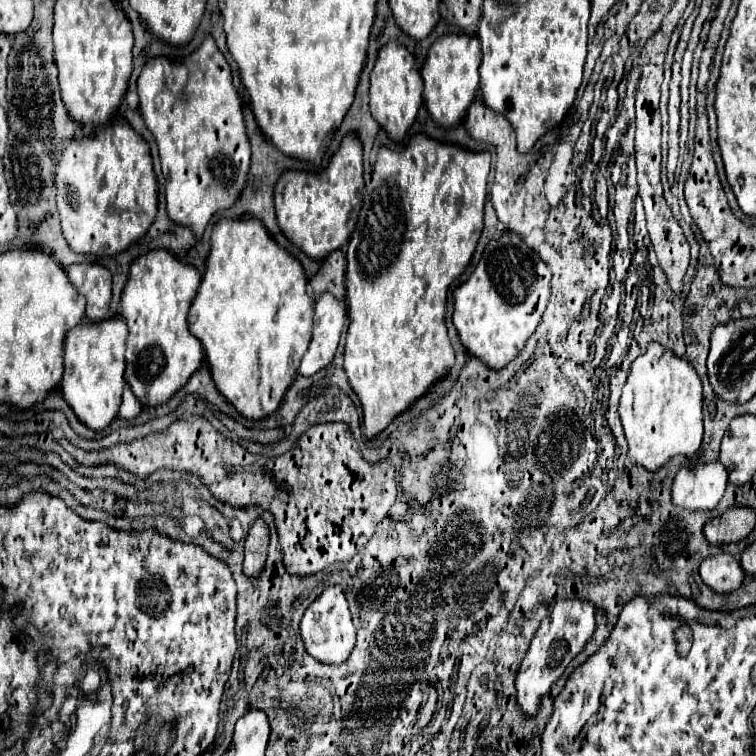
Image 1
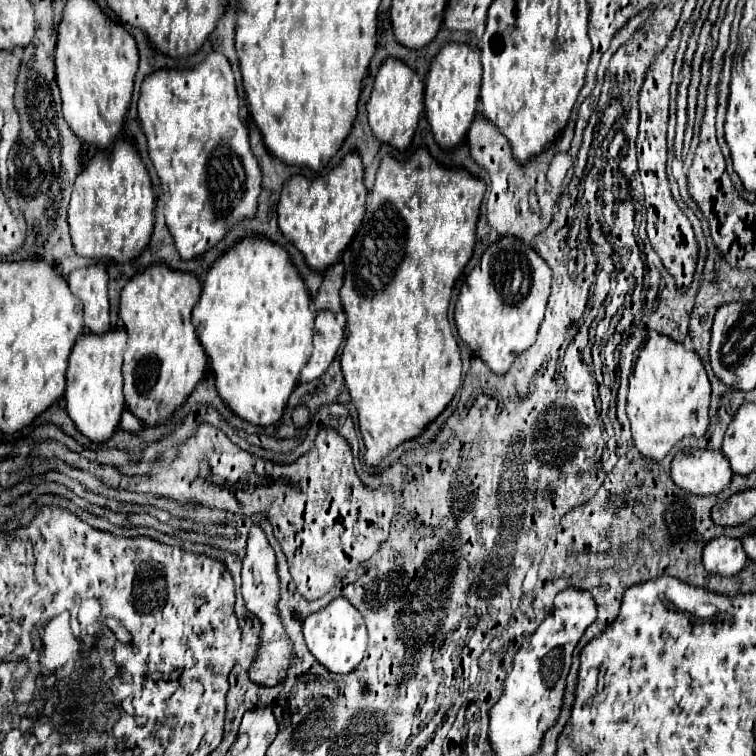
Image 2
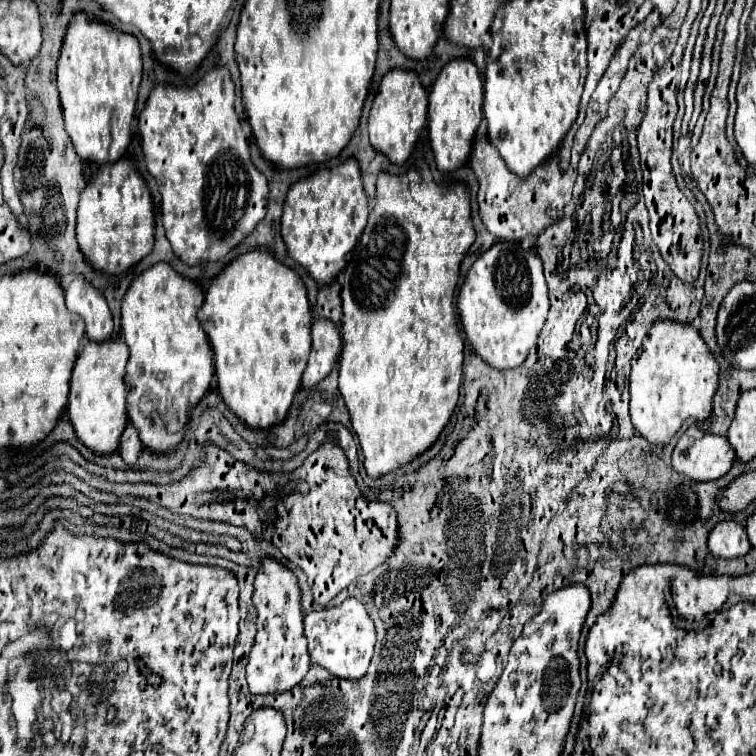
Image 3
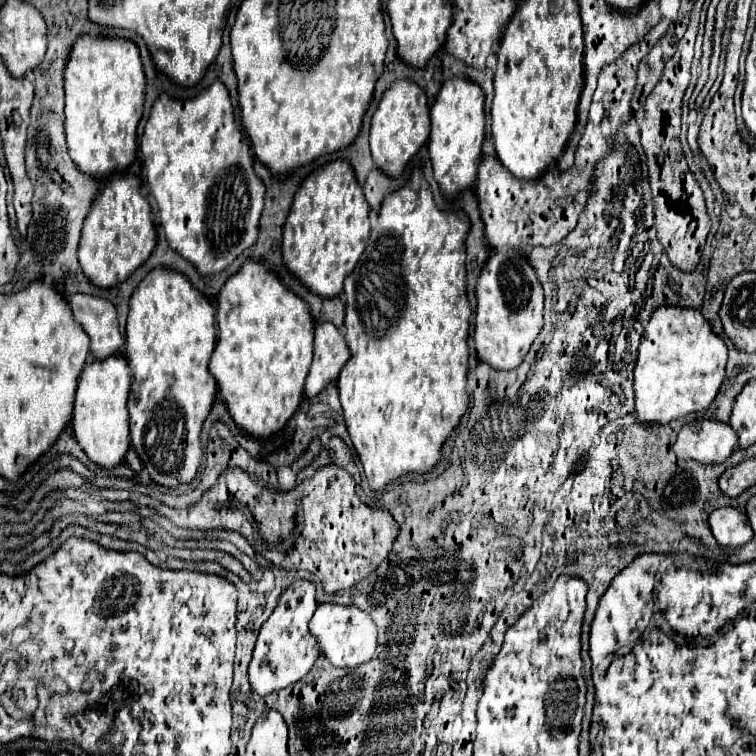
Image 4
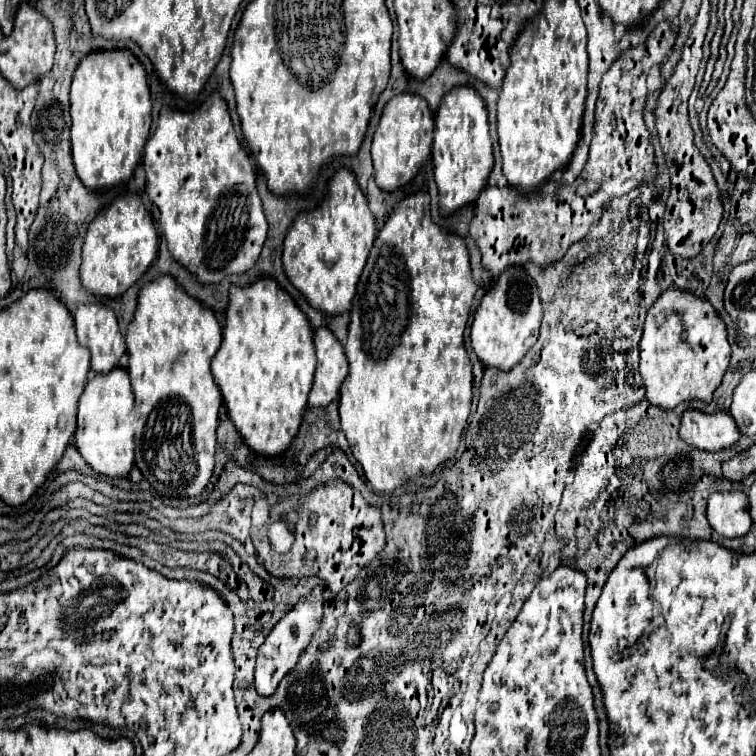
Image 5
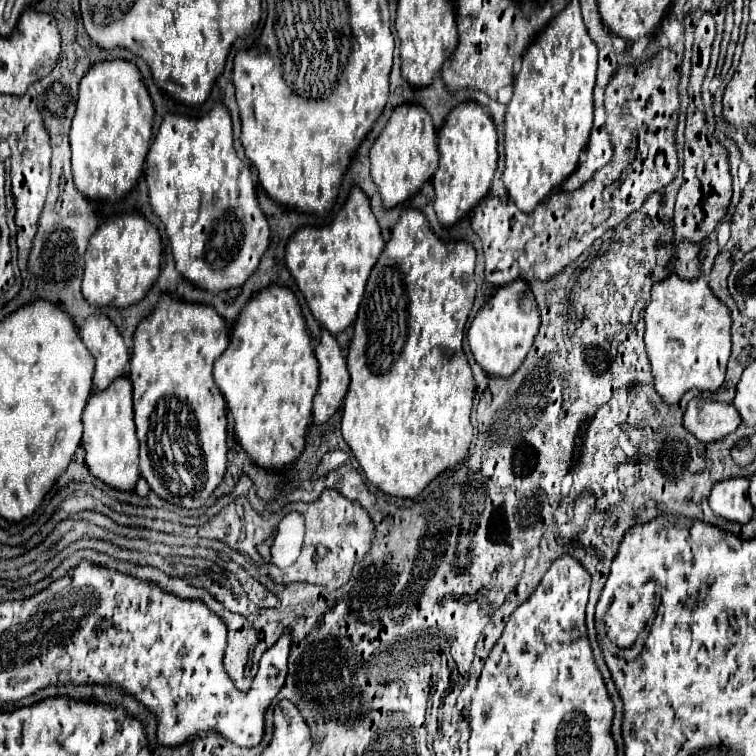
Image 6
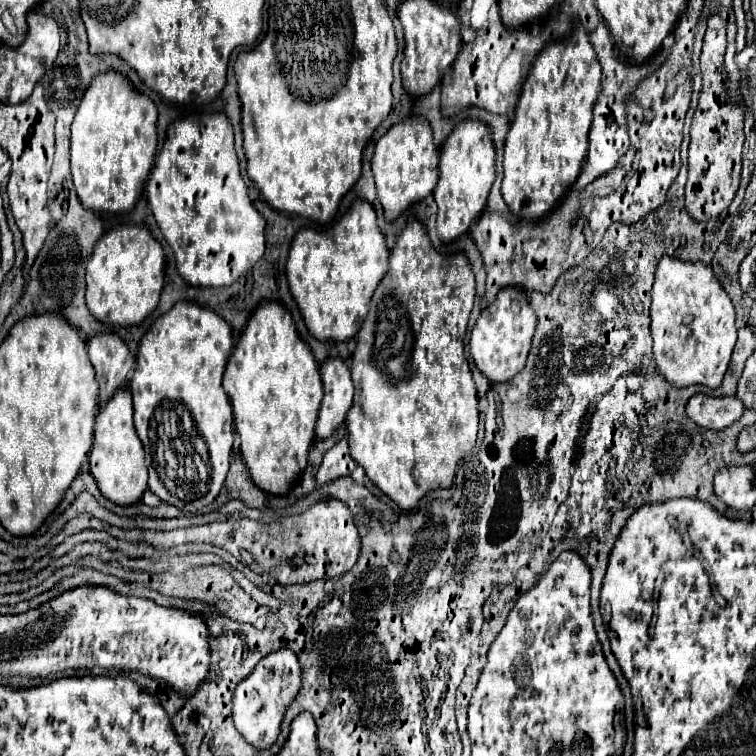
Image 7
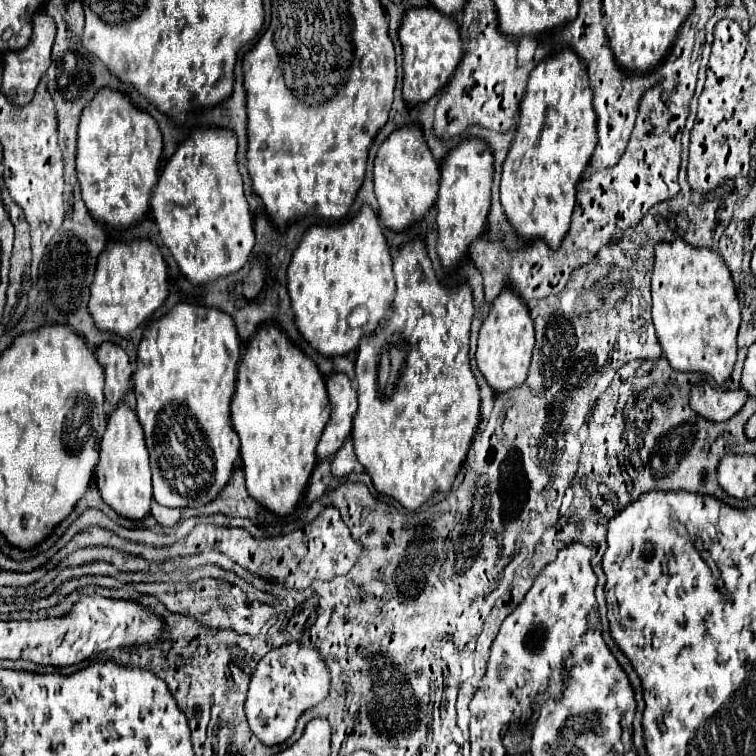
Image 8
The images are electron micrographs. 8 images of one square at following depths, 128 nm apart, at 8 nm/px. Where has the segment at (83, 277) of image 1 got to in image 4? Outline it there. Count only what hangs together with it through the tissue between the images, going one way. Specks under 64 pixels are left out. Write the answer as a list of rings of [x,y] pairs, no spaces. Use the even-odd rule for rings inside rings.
[[[74,294],[70,298],[70,308],[90,336],[90,354],[94,360],[104,360],[122,348],[124,338],[118,330],[116,308],[112,302],[88,294]]]

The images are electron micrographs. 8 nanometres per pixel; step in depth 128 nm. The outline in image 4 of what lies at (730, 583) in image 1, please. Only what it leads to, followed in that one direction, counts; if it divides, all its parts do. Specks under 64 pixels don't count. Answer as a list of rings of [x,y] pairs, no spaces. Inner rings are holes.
[[[732,506],[714,510],[712,516],[708,516],[708,524],[712,528],[714,538],[724,548],[740,548],[748,544],[754,536],[746,512]]]

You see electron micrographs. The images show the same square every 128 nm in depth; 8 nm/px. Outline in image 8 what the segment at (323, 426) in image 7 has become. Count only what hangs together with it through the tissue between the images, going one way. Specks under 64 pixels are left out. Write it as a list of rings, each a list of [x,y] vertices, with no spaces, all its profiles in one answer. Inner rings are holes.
[[[346,374],[328,376],[326,388],[332,404],[332,416],[318,444],[320,460],[332,460],[336,456],[336,452],[342,448],[344,440],[352,432],[352,418],[358,410],[356,390],[352,388],[352,382],[348,380]]]

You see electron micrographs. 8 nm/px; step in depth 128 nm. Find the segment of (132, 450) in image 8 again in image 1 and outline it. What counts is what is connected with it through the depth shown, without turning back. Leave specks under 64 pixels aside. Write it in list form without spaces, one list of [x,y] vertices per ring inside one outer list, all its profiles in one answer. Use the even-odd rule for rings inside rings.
[[[122,318],[102,322],[84,322],[72,328],[64,344],[64,376],[60,382],[62,396],[74,410],[76,418],[90,430],[104,430],[118,414],[124,380],[124,348],[126,324]]]

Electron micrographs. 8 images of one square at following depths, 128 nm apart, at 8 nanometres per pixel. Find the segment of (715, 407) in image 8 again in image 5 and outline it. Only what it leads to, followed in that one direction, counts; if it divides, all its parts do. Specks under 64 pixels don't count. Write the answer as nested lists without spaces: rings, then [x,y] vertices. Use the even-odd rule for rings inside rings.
[[[690,408],[682,416],[680,436],[700,450],[720,452],[738,442],[740,430],[728,412],[706,414]]]

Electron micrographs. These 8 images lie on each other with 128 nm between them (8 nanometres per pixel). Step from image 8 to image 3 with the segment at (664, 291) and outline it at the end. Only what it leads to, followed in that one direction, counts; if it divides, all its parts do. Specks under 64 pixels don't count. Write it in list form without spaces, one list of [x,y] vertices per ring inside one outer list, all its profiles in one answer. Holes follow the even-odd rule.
[[[654,322],[630,372],[630,416],[636,432],[650,444],[668,444],[688,418],[706,420],[718,388],[718,372],[716,356],[692,324]]]

